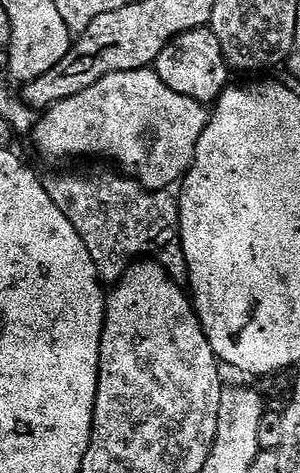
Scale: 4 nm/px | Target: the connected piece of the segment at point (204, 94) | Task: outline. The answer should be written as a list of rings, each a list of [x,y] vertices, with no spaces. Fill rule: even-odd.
[[[211,26],[190,29],[186,33],[175,35],[166,49],[158,53],[154,70],[165,85],[174,89],[174,93],[182,93],[182,97],[190,97],[205,105],[215,104],[230,83],[230,68],[224,59],[222,45],[218,45],[218,37],[214,37]]]

